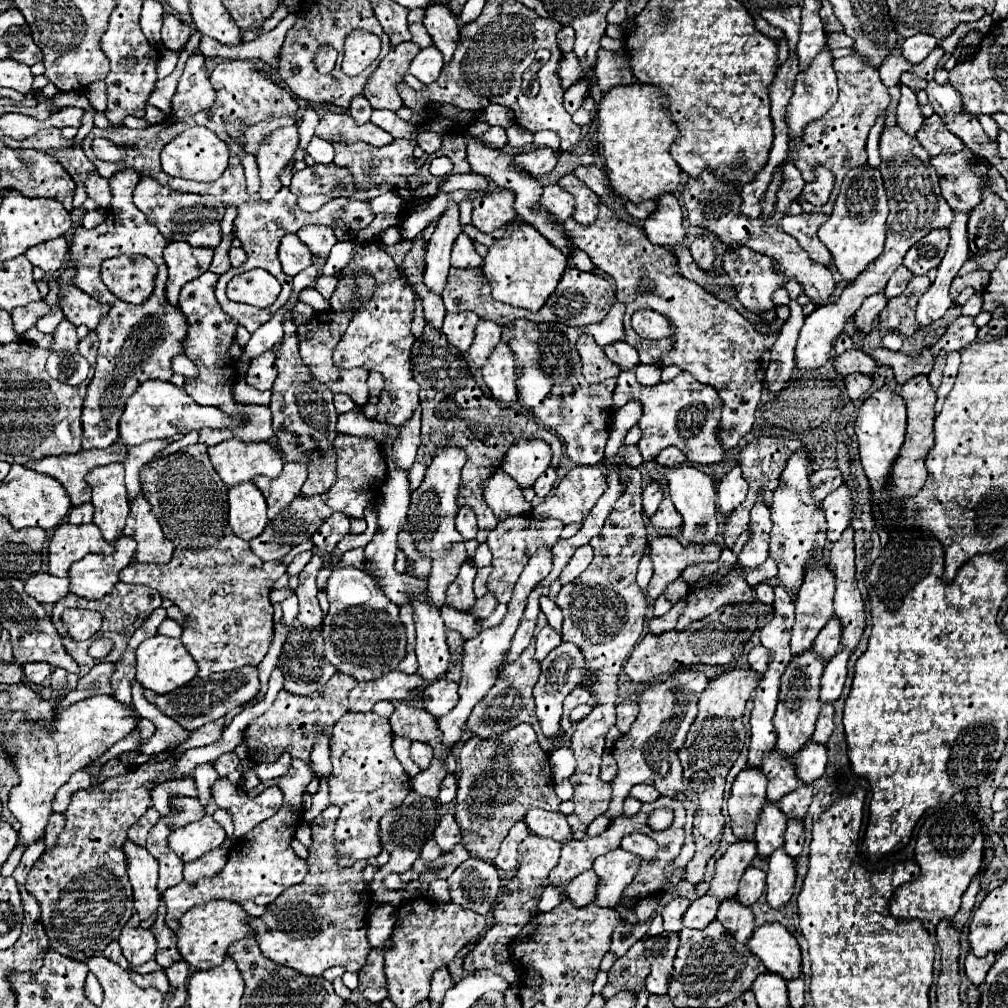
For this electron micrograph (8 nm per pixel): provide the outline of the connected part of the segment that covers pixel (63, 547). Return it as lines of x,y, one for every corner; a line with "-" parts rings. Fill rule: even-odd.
64,522
56,528
48,544
48,572
52,576
68,576
68,568
86,554
112,554
114,546
108,544
96,524
70,524

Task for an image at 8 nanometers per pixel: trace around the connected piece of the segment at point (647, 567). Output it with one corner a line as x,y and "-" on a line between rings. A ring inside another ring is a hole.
646,544
644,556
642,556
640,566
638,566
638,586
644,590
650,582
650,578
652,578
652,560
648,558
648,544

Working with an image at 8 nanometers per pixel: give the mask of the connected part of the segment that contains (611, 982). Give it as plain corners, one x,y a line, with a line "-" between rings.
642,940
636,942
608,972
608,982
602,990
604,998
612,998
620,990
638,992
644,986
644,980
650,972
650,964
646,960
645,946

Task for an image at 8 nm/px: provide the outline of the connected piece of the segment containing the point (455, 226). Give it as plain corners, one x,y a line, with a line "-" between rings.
450,202
448,208
436,222
436,230
428,242
426,252
426,270
424,270
424,284
432,292
442,292
446,286
448,270
450,270
450,250
460,234
460,206

